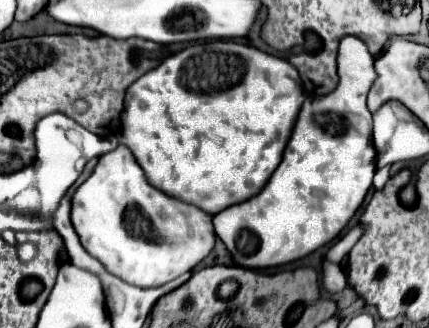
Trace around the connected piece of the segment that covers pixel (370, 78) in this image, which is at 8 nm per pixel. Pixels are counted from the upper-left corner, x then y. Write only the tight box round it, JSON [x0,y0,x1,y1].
[213,35,377,269]

